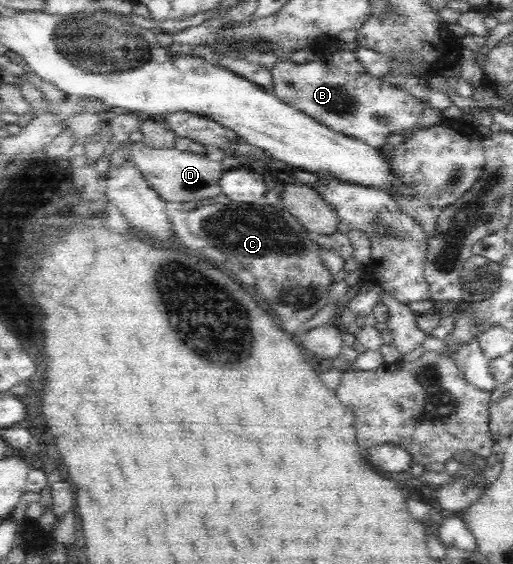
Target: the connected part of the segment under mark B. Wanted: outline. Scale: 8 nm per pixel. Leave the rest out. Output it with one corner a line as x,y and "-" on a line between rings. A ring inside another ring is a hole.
352,51
329,52
305,64
279,61
270,73
270,91
284,104
370,147
383,147
392,133
414,132
425,109
425,105
410,93
368,74

